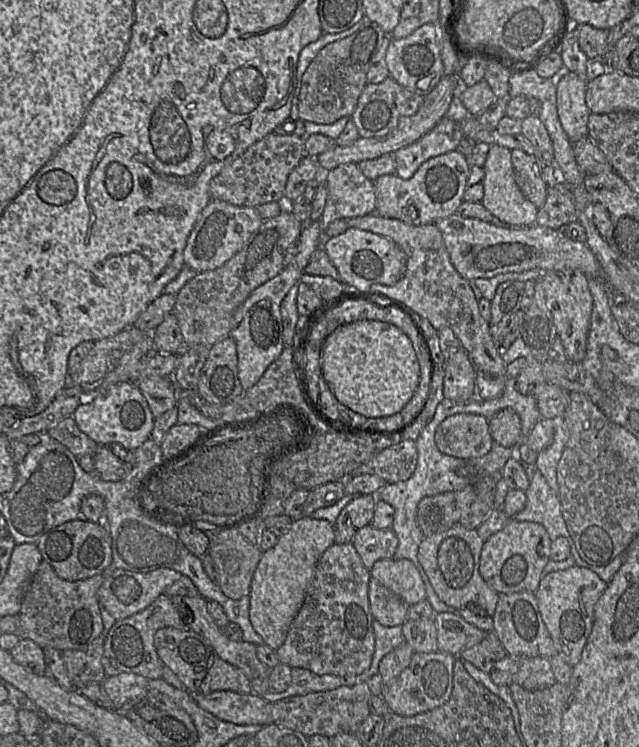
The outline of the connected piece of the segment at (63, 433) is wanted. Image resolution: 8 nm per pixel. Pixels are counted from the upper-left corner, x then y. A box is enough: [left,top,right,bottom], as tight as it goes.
[45,416,99,456]

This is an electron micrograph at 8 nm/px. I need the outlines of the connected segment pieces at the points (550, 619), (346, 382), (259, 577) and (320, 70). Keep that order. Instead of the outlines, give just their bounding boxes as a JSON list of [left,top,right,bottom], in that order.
[[534,565,607,666],[320,320,420,418],[249,516,334,650],[296,22,391,124]]

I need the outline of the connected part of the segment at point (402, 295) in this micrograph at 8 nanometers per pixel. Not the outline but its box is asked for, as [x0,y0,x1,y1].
[347,214,507,377]

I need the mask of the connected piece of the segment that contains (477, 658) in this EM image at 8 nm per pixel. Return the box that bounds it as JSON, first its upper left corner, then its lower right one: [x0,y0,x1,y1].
[458,632,507,673]

